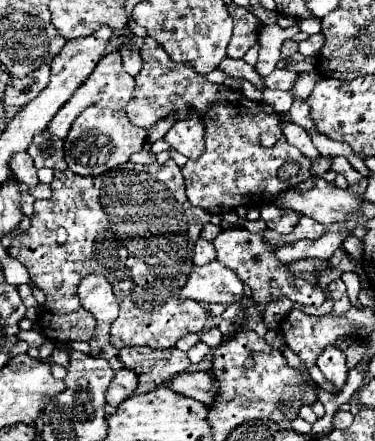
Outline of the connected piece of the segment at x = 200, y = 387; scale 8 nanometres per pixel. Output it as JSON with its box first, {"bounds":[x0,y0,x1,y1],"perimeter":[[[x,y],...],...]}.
{"bounds":[168,372,216,404],"perimeter":[[[182,372],[182,374],[174,376],[168,386],[172,390],[176,390],[178,394],[184,394],[198,402],[210,404],[210,402],[214,402],[214,396],[216,396],[214,382],[216,380],[208,372]]]}

